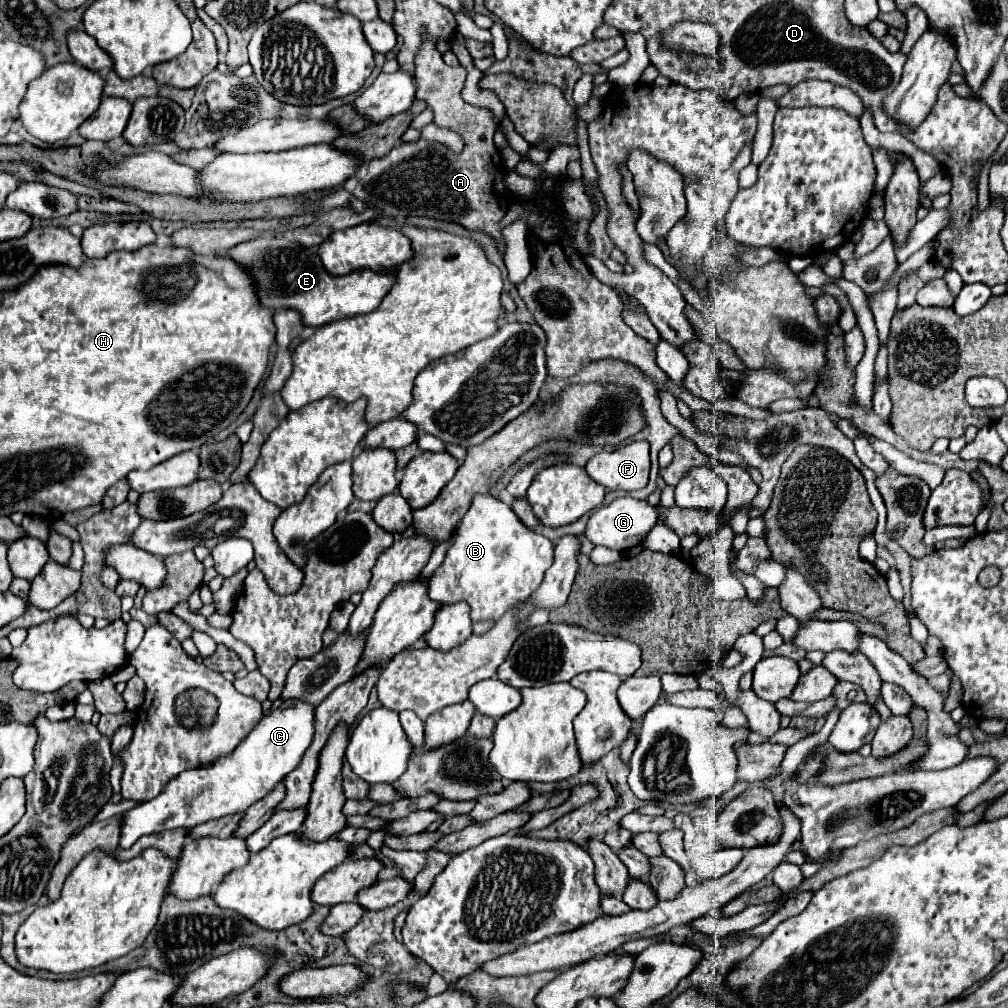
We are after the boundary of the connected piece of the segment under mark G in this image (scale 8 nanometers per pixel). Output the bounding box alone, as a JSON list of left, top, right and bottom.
[583,496,657,552]

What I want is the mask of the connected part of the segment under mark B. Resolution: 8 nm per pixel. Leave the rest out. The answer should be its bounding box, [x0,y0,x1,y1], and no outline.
[427,494,553,620]

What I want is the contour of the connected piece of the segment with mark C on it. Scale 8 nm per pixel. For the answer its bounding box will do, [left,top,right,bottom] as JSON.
[121,700,315,848]

